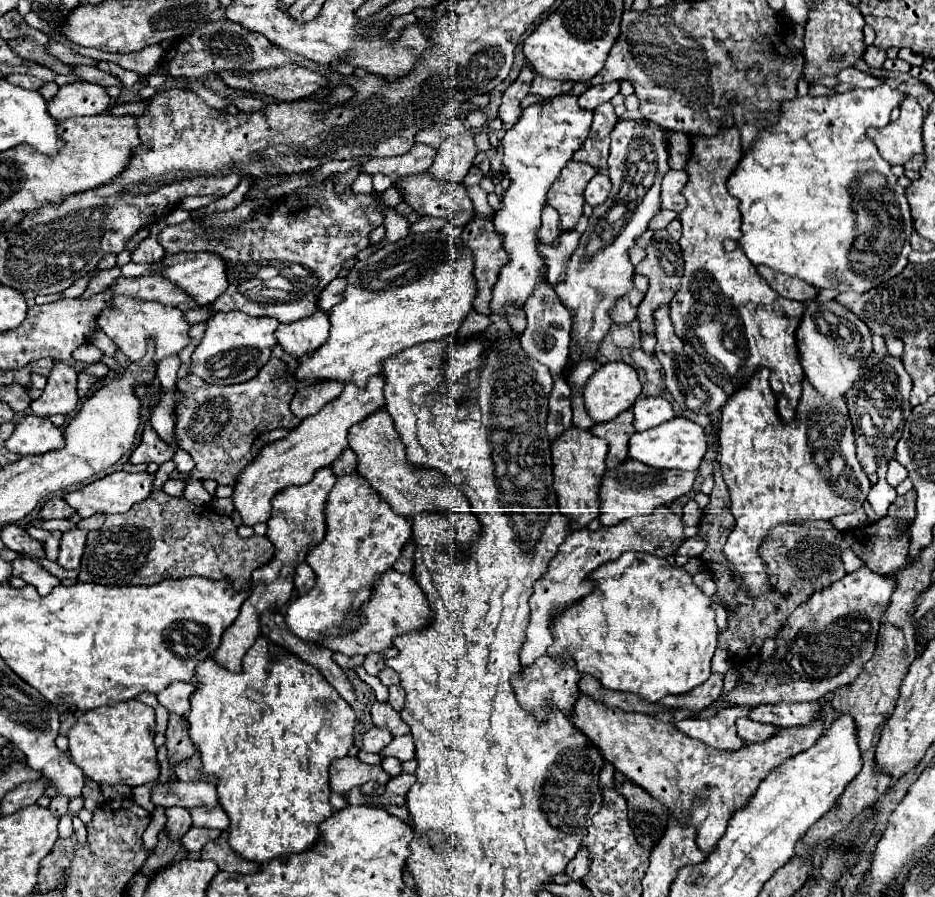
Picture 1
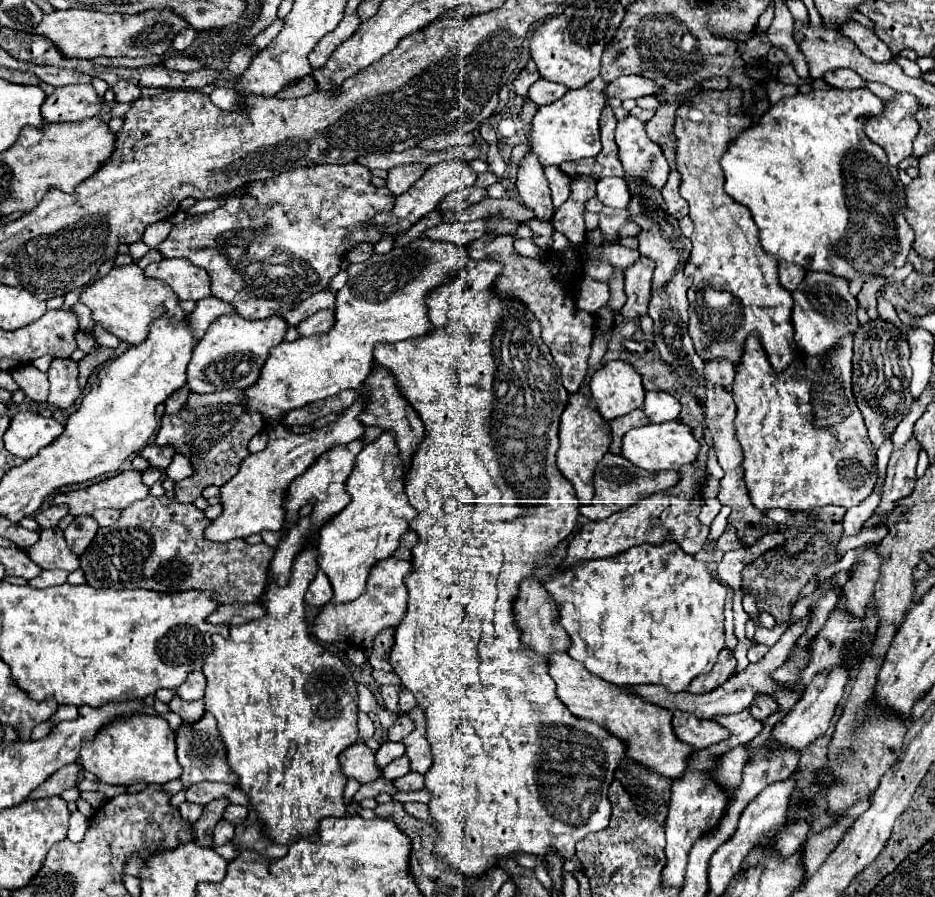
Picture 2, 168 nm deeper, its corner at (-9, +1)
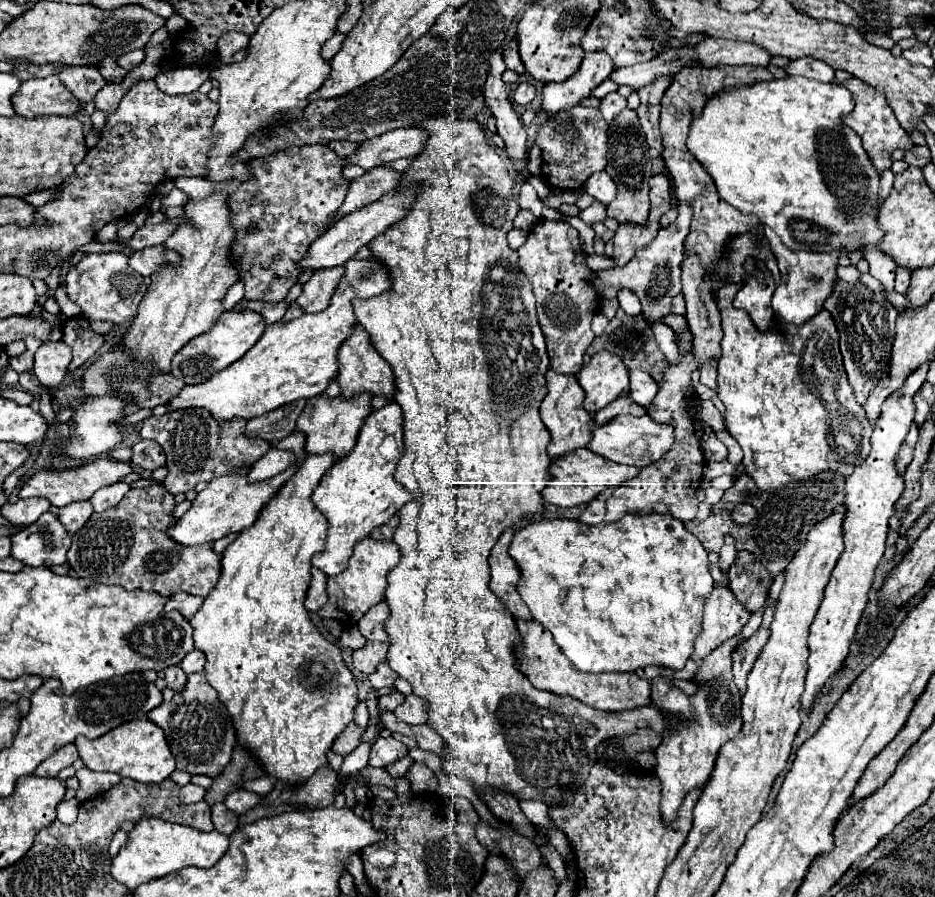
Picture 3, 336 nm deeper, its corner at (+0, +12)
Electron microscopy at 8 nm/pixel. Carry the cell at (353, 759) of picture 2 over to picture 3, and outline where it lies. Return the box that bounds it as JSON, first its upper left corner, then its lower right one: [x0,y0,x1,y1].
[333,721,363,755]

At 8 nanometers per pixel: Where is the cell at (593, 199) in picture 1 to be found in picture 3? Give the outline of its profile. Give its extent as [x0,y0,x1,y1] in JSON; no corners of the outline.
[583,171,615,205]

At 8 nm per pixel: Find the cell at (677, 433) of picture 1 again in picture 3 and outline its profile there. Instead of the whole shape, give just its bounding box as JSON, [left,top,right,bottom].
[587,415,673,467]

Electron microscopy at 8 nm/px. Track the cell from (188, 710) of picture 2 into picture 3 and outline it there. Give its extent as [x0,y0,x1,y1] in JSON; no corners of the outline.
[165,665,185,691]

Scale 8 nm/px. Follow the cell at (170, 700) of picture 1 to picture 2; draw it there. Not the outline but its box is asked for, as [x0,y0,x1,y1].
[176,670,206,702]

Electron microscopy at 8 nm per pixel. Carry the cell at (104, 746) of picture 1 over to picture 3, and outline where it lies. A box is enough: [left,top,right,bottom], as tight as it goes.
[75,719,175,783]

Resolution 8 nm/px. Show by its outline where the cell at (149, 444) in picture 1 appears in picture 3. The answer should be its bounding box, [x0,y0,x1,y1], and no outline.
[131,441,163,471]

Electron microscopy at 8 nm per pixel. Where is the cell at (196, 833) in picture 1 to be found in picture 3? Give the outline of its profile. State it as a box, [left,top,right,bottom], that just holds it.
[211,803,239,835]

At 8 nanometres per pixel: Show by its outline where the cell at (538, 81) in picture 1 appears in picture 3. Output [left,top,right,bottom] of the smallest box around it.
[513,81,537,107]

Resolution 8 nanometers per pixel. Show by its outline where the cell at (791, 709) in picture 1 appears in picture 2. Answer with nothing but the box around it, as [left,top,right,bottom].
[750,696,778,720]

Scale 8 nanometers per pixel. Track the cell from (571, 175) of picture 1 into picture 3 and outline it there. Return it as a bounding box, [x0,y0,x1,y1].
[519,221,599,375]

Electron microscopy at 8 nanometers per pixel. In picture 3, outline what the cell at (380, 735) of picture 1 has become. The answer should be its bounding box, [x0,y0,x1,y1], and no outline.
[395,693,427,725]

